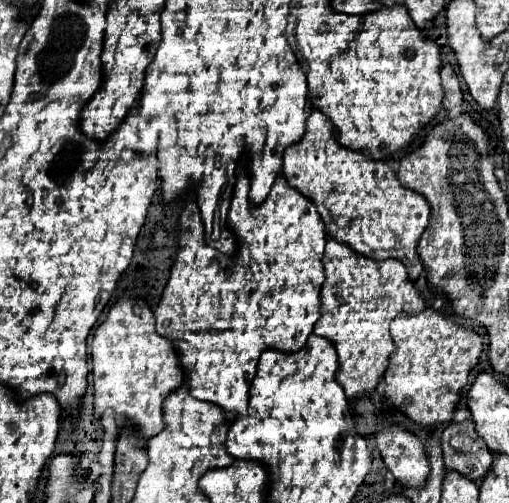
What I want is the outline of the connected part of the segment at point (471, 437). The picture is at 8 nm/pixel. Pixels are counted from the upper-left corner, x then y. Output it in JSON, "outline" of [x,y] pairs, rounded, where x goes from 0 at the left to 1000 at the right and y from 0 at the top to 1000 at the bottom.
{"outline":[[[914,833],[906,841],[886,837],[866,865],[874,928],[910,940],[914,948],[941,956],[965,928],[969,905],[953,877],[937,865],[933,841]]]}

